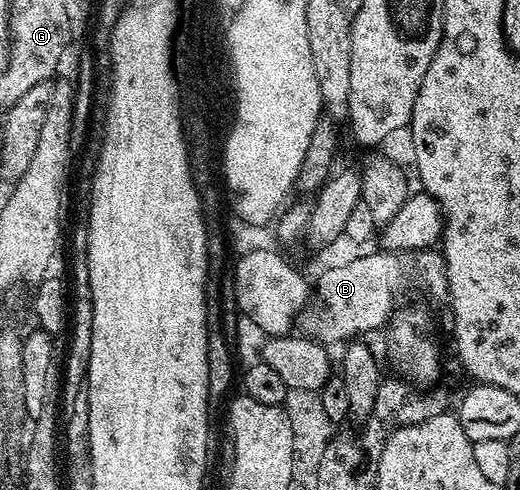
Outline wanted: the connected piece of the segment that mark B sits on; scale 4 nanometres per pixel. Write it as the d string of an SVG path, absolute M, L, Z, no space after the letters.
M376 250L342 264L333 264L315 280L315 299L304 308L299 317L299 328L304 335L320 344L334 346L340 340L357 338L360 332L373 332L388 325L409 280L425 288L429 296L444 297L449 291L445 258L437 250L406 250L391 252Z

